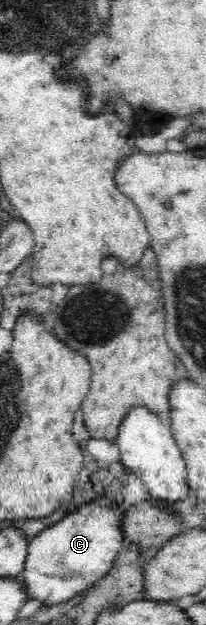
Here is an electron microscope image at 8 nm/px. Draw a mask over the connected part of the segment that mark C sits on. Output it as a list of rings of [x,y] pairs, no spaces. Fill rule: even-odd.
[[[95,503],[84,504],[77,510],[67,513],[59,522],[39,532],[29,541],[24,570],[19,575],[28,598],[37,599],[47,605],[66,603],[77,593],[85,592],[105,576],[117,555],[125,547],[121,520],[123,520],[123,513],[119,509],[119,504],[106,507]]]

